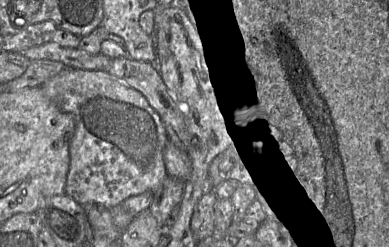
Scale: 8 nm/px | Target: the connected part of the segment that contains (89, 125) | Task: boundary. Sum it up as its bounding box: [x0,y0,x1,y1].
[41,68,169,205]

